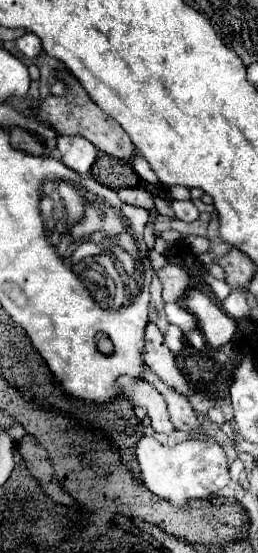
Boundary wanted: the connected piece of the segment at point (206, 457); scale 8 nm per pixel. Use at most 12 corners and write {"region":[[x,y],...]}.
{"region":[[210,437],[138,440],[144,485],[182,507],[230,483]]}

